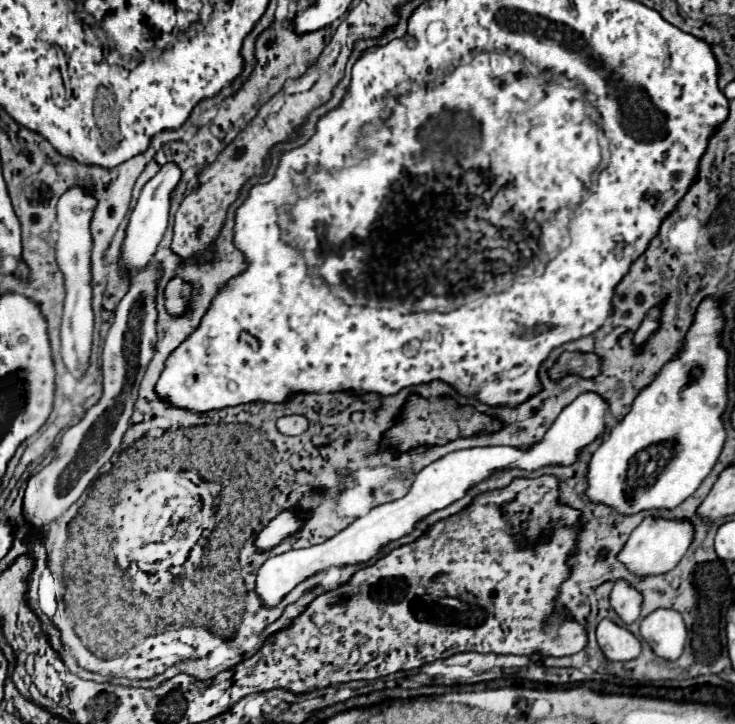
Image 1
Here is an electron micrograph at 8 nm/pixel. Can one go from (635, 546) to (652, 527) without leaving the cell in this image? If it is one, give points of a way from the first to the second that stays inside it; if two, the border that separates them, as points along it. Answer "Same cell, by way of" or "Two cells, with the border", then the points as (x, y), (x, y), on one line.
Same cell, by way of (634, 543)

